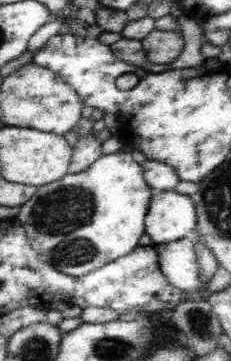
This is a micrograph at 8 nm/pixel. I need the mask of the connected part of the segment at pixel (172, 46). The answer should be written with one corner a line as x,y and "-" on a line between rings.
155,29
141,43
146,51
146,58
152,64
170,64
184,50
185,41
180,34
174,31
164,32
164,30

